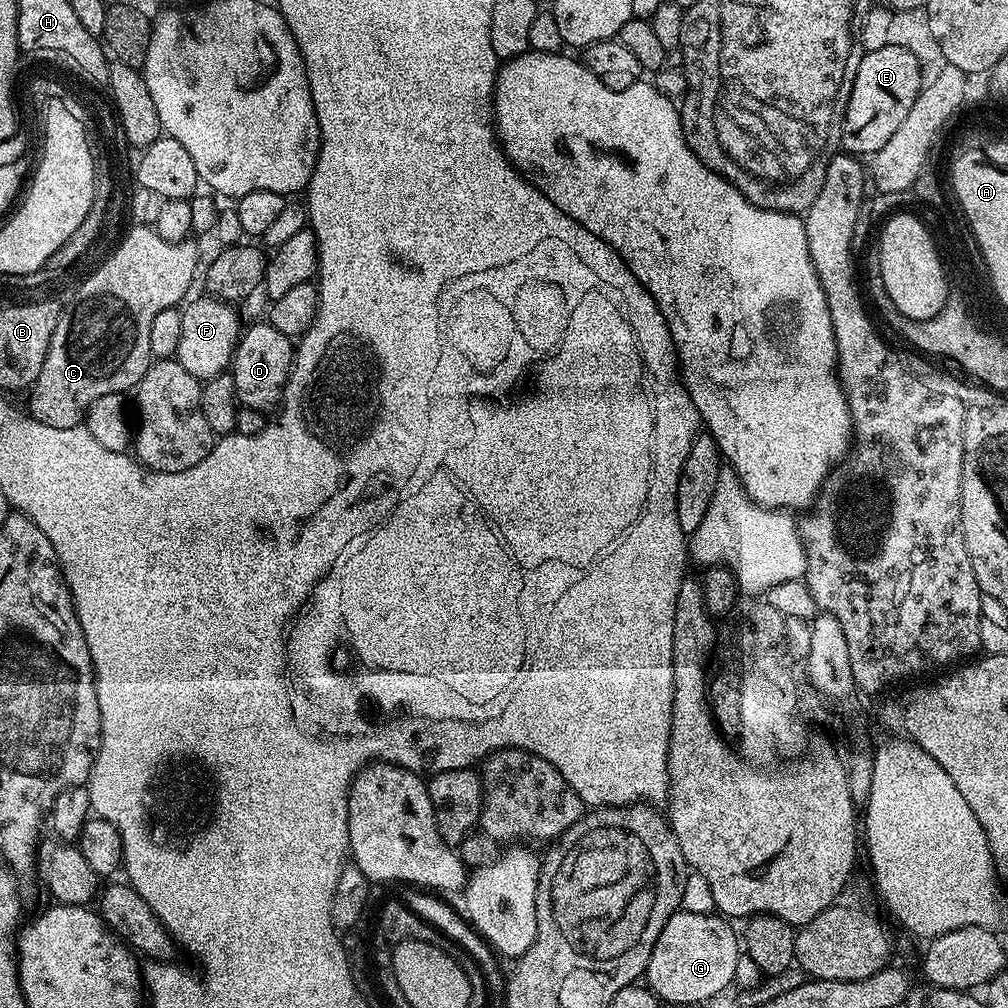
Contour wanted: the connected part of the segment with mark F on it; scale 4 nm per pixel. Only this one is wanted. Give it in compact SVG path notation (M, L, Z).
M219 298L207 299L183 305L180 313L182 338L178 342L178 350L175 354L175 359L179 360L180 365L190 370L190 374L194 374L201 382L213 380L214 377L225 375L229 371L242 331L240 316L233 305Z

